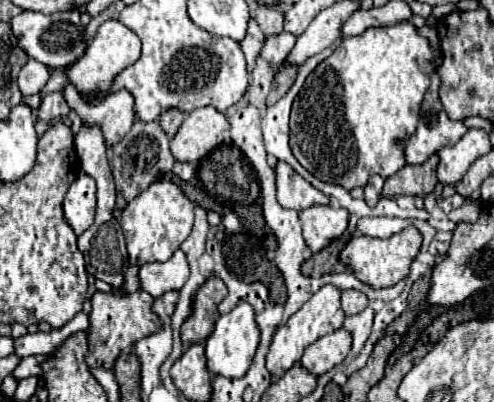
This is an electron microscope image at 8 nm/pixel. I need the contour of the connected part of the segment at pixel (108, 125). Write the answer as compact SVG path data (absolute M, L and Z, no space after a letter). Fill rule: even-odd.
M67 86L63 94L69 106L83 118L83 122L95 124L103 130L107 144L117 144L137 120L133 108L135 98L125 88L109 94L103 100L103 104L95 104L95 106L87 104L73 86Z

